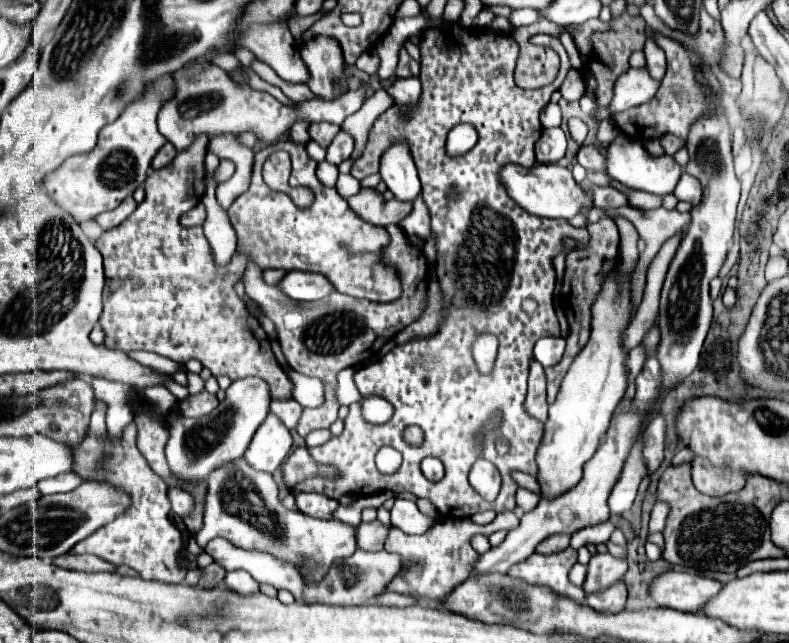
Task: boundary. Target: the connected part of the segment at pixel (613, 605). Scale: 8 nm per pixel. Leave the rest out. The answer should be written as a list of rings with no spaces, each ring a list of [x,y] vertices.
[[[617,582],[607,590],[601,590],[601,592],[587,596],[587,604],[603,614],[621,612],[625,608],[625,600],[627,600],[627,588],[623,582]]]

